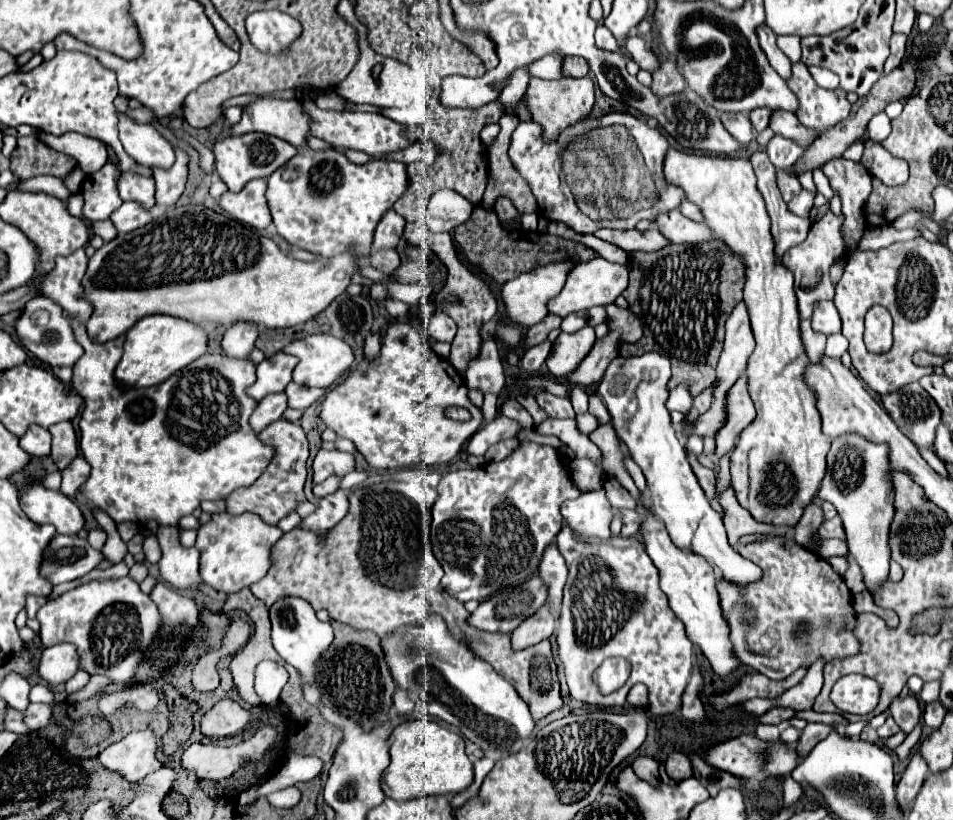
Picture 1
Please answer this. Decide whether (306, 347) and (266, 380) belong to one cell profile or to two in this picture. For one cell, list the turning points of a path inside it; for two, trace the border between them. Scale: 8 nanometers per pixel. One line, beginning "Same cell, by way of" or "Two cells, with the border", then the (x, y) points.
Two cells, with the border (281, 351), (298, 358), (297, 365), (294, 367), (292, 373), (292, 381)

